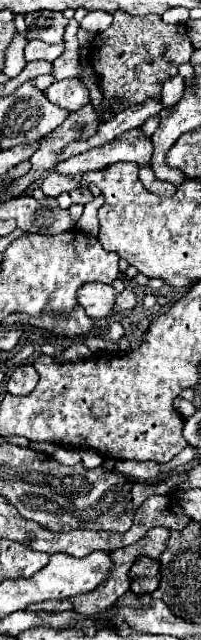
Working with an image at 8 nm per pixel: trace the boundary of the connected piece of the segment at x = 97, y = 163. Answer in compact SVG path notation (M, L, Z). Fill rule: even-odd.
M131 129L101 147L93 147L87 153L75 155L75 157L59 163L55 167L55 171L85 173L85 171L103 169L103 167L107 167L111 163L119 163L119 161L133 161L137 165L151 165L151 155L153 155L151 137L147 137L141 129Z

